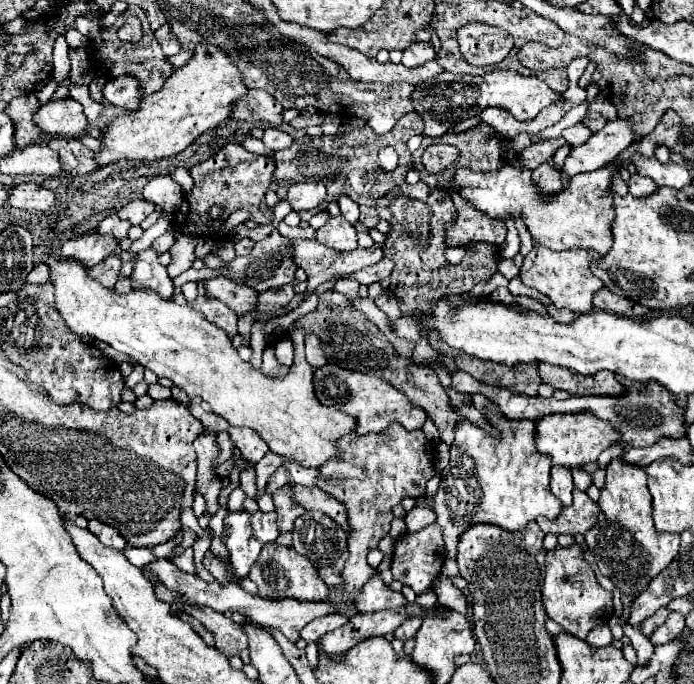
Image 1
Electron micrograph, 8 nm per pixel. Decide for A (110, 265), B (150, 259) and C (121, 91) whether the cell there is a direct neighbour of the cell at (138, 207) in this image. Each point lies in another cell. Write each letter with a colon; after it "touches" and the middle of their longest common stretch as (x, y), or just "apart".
A: apart
B: apart
C: apart

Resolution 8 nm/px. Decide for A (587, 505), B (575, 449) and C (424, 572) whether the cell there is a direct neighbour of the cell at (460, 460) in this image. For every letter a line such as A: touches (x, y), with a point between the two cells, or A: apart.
A: touches (550, 518)
B: touches (538, 448)
C: touches (442, 538)

